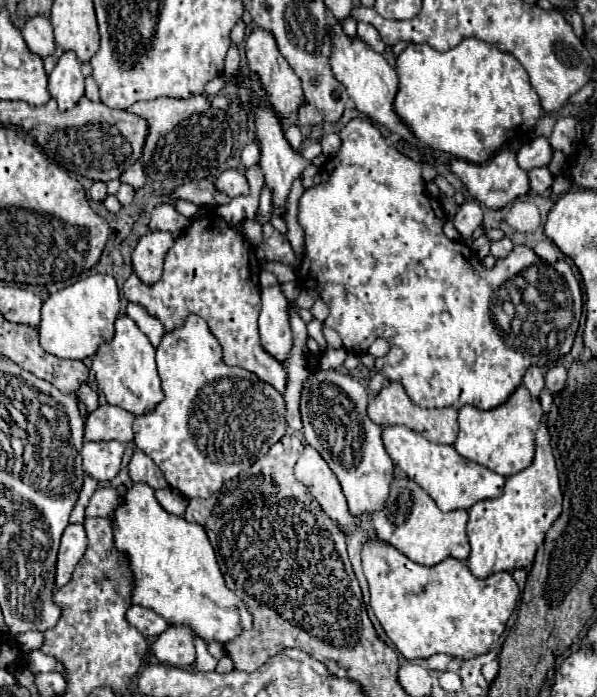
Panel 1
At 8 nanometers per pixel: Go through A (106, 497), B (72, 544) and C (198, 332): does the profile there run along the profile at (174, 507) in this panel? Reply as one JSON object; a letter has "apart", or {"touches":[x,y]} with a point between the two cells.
{"A":"apart","B":"apart","C":{"touches":[180,492]}}

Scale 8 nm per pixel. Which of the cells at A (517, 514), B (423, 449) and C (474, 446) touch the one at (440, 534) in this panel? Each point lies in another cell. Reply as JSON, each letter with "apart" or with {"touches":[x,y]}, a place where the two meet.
{"A":{"touches":[467,535]},"B":{"touches":[431,497]},"C":"apart"}

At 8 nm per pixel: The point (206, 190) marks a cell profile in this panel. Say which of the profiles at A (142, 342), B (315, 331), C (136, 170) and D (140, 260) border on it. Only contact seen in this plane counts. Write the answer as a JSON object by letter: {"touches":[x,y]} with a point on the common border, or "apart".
{"A":"apart","B":"apart","C":"apart","D":"apart"}

